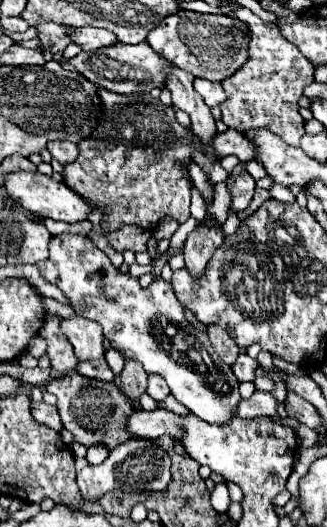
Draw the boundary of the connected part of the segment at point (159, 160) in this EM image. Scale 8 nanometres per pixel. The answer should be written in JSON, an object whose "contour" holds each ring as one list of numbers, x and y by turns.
{"contour":[[103,89,101,101,105,101,105,117,93,137,81,141,79,157,73,165,67,165,63,171,63,181,81,193,93,207,107,209,103,219,103,231,113,231,123,223,135,223,143,229,153,231,157,221,163,215,171,215,179,223,189,217,189,199,191,199,191,181,181,171,181,163,187,165,191,159,191,145,197,145,197,137,183,127,173,113,173,107,163,105,159,99,153,99,149,93,119,95]]}

